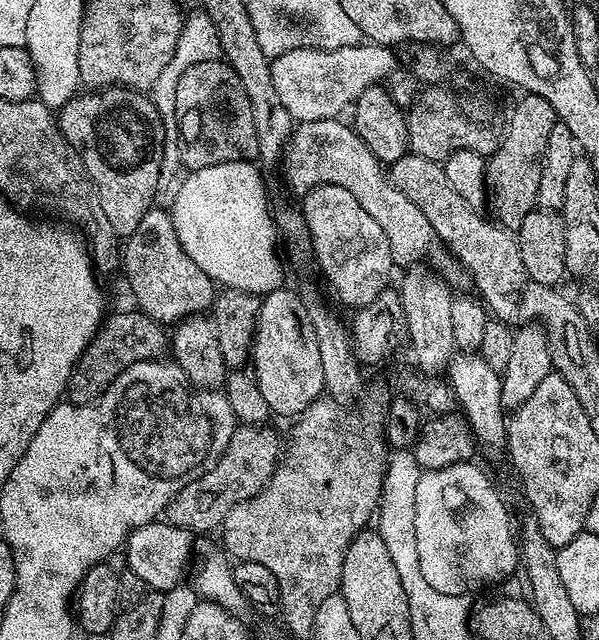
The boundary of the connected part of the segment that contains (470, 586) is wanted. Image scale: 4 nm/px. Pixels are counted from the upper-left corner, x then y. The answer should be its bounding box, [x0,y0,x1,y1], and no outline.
[414,462,518,594]

